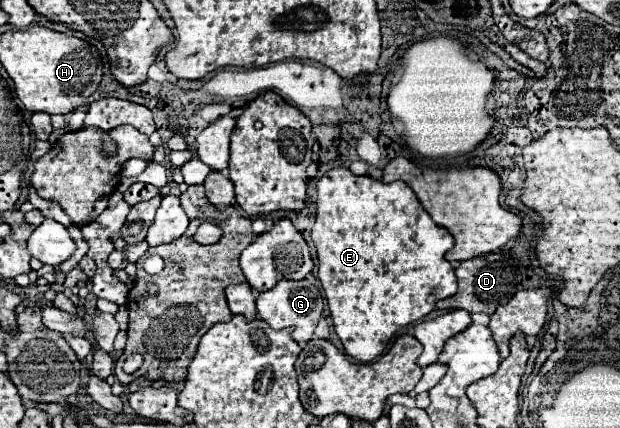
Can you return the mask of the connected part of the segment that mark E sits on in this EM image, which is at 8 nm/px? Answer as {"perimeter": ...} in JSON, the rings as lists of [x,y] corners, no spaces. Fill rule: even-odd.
{"perimeter":[[[334,167],[318,181],[316,223],[312,227],[312,241],[316,245],[324,295],[346,353],[360,363],[374,361],[384,353],[394,333],[428,315],[436,301],[456,293],[456,275],[452,265],[444,259],[446,251],[454,247],[454,237],[448,229],[436,225],[422,209],[418,197],[404,181],[382,183],[370,175],[354,175],[348,167]]]}

